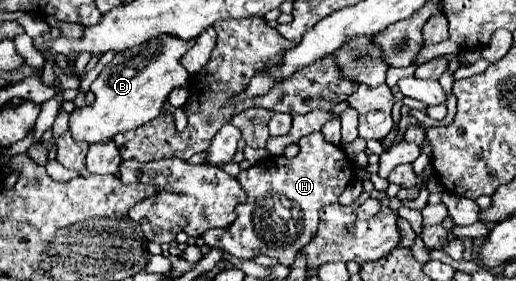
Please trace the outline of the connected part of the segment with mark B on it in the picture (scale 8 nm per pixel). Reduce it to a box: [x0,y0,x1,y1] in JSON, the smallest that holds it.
[69,36,193,144]

